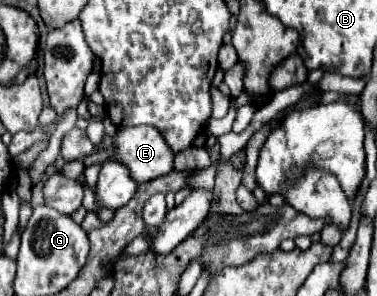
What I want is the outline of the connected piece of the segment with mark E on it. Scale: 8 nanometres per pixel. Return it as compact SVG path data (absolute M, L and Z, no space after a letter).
M154 126L118 130L114 138L116 160L130 168L136 182L150 182L174 170L174 152Z

